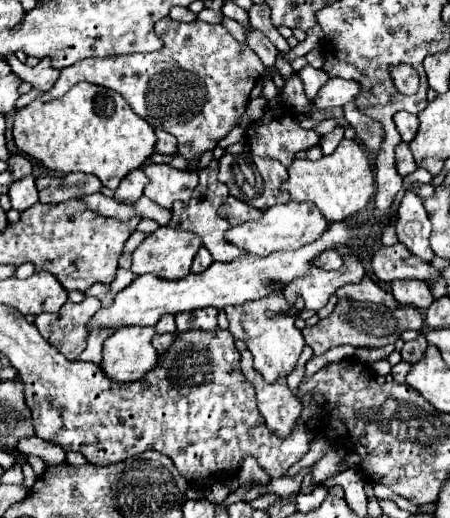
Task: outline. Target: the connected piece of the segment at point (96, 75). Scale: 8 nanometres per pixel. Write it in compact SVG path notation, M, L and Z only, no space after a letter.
M166 16L160 22L156 22L156 30L158 30L158 36L164 40L162 52L158 50L152 54L130 54L122 58L86 58L62 70L52 90L42 94L40 100L44 102L56 100L64 96L78 82L98 84L98 86L116 90L130 104L130 108L138 116L142 116L154 130L166 130L174 134L178 138L180 156L192 160L192 158L202 156L206 150L214 150L214 146L238 124L250 100L250 92L266 68L262 66L256 52L248 48L246 44L236 42L222 24L214 26L202 20L194 20L186 24L186 22L178 22Z

